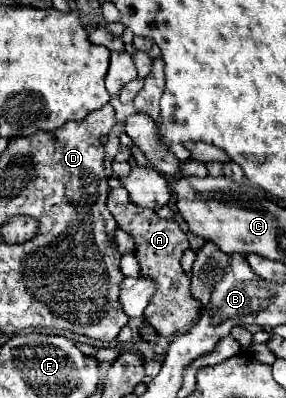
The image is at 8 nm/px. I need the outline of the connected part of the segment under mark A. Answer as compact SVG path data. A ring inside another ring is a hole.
M114 187L108 197L108 209L118 221L120 229L130 233L136 239L136 253L144 271L144 277L150 277L156 281L156 295L152 297L150 305L144 311L146 321L160 333L160 335L174 335L184 331L188 325L192 325L200 313L202 303L190 295L190 279L180 267L180 257L188 249L188 239L182 233L180 225L170 219L162 219L156 215L154 209L138 207L130 201L130 195L124 187Z

